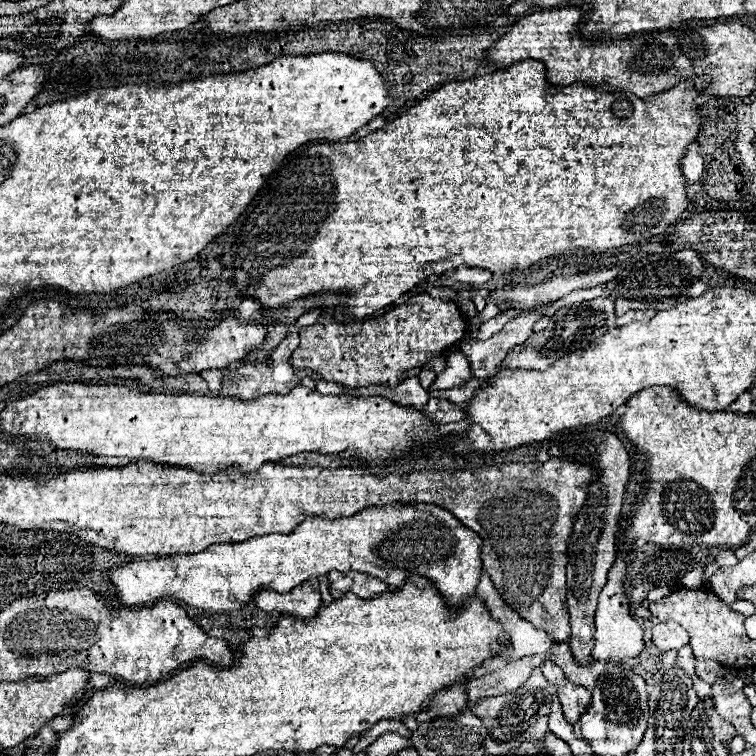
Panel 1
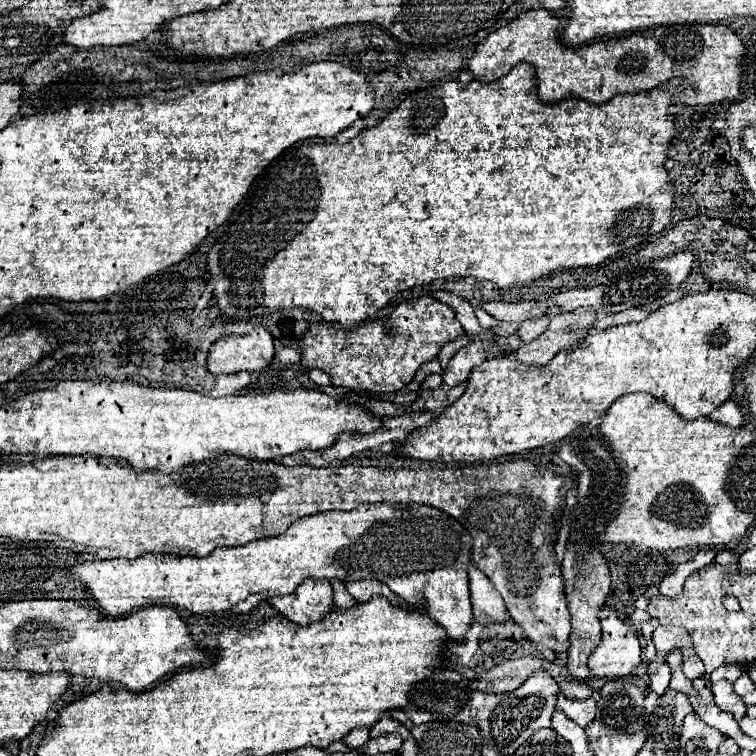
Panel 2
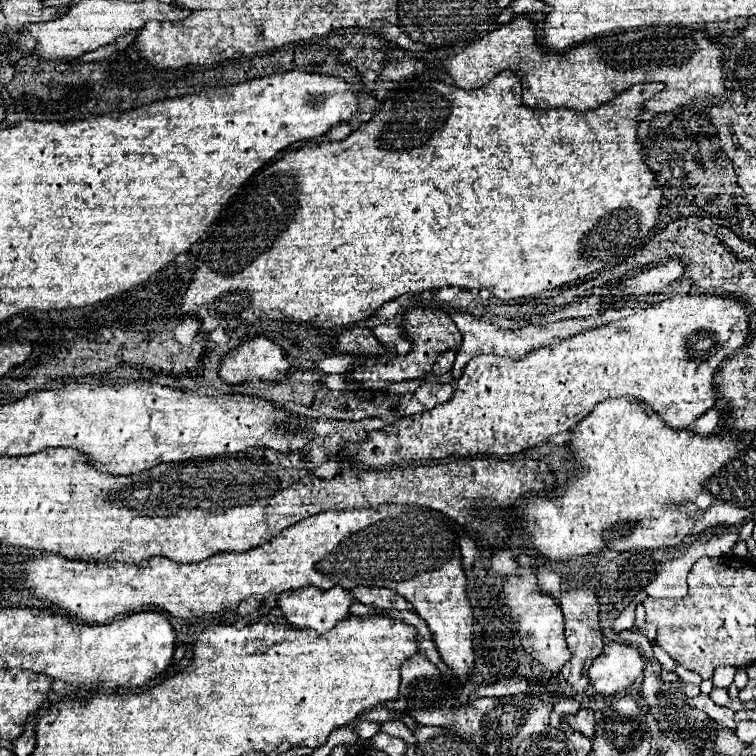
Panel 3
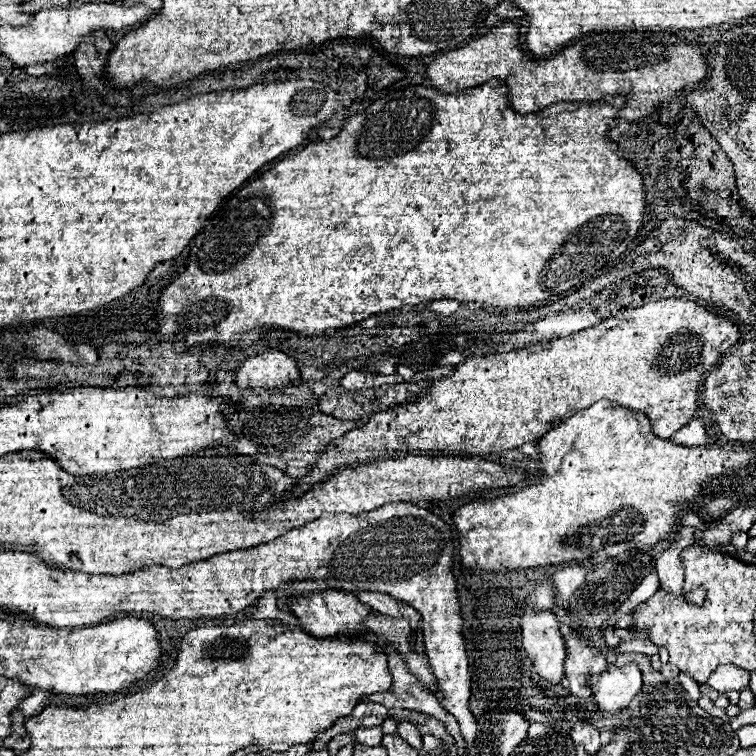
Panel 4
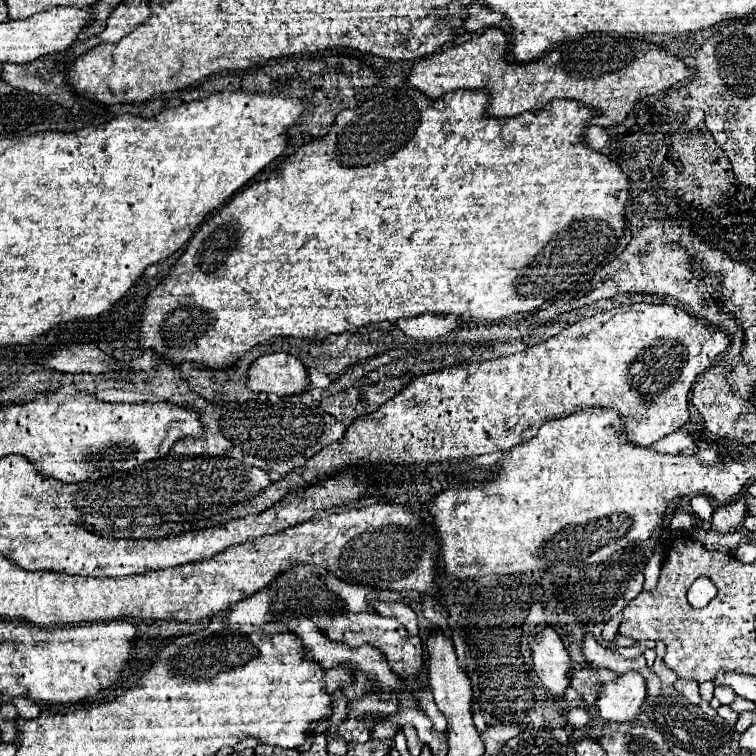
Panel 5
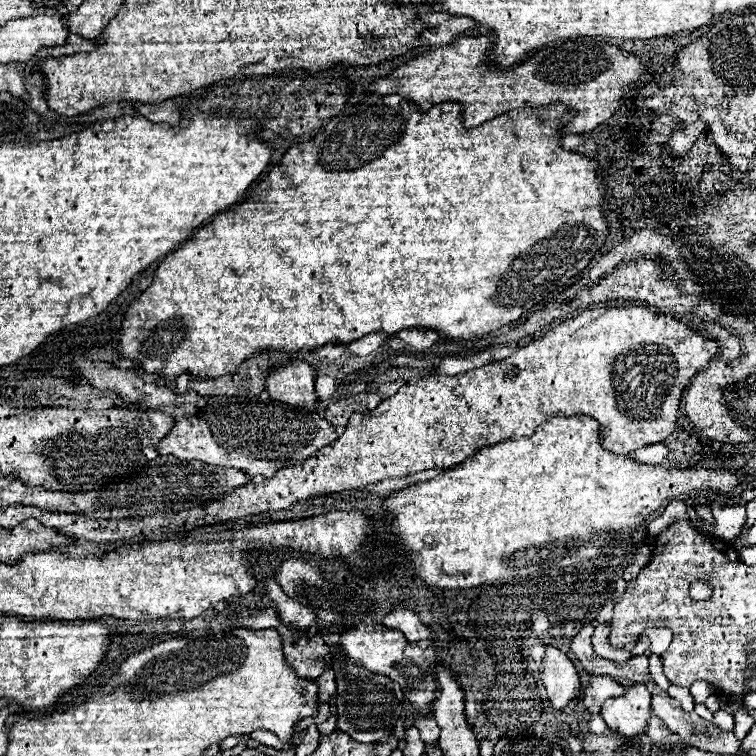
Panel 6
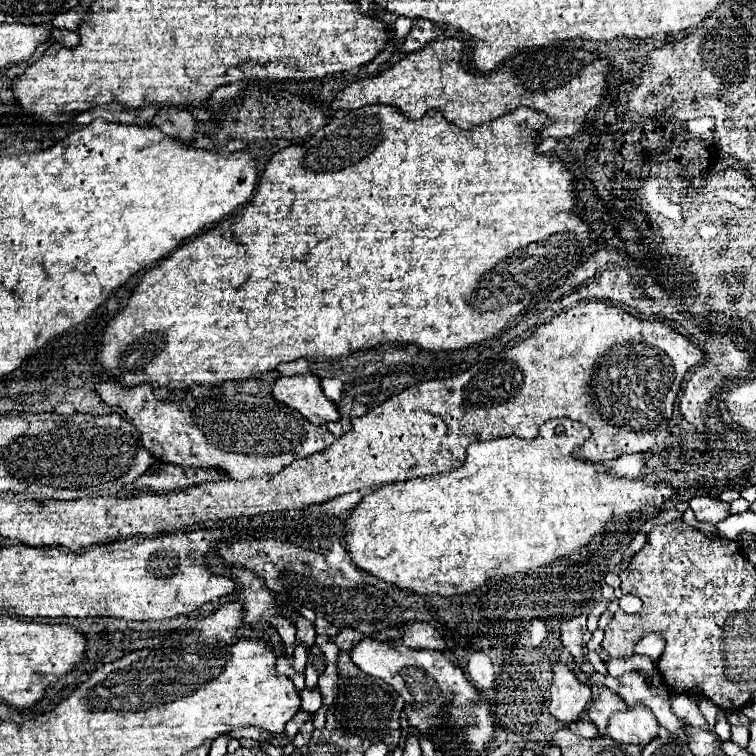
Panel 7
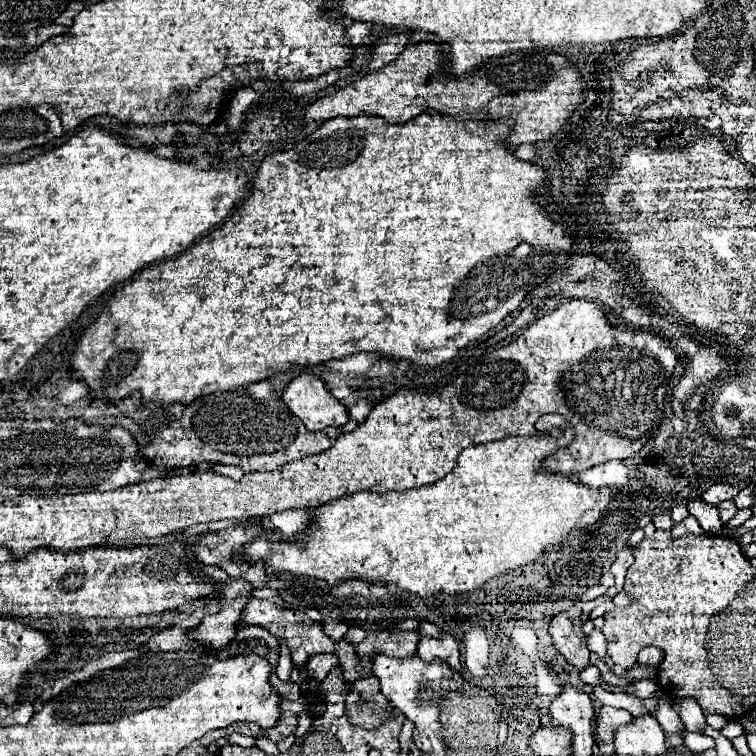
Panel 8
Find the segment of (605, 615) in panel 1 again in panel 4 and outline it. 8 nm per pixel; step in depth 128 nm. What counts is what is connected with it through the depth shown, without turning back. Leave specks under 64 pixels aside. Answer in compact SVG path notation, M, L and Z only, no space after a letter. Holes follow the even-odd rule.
M610 664L606 672L590 678L594 700L606 714L622 712L642 692L642 684L642 672L636 664L622 668Z

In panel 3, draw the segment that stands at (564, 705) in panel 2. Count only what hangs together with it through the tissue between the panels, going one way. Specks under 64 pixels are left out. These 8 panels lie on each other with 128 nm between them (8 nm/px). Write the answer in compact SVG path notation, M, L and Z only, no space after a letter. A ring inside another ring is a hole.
M580 710L574 716L566 716L566 722L570 724L572 730L584 734L586 738L594 738L594 714L590 710Z

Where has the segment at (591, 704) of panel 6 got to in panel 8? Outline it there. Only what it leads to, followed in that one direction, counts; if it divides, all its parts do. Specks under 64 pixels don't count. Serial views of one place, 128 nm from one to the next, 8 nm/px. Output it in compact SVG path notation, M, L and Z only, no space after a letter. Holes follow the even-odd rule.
M602 706L598 710L598 718L596 718L596 734L598 740L602 740L604 744L610 744L614 740L614 732L620 726L630 724L634 718L628 710L622 708L612 708L612 706Z

